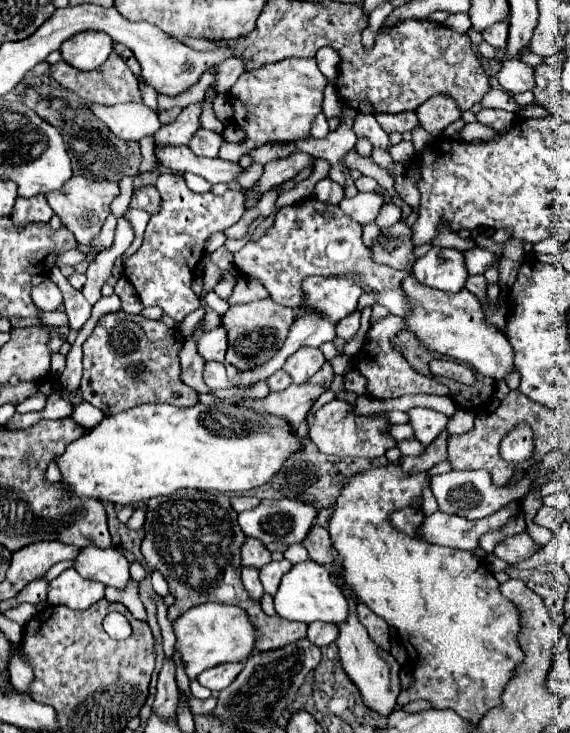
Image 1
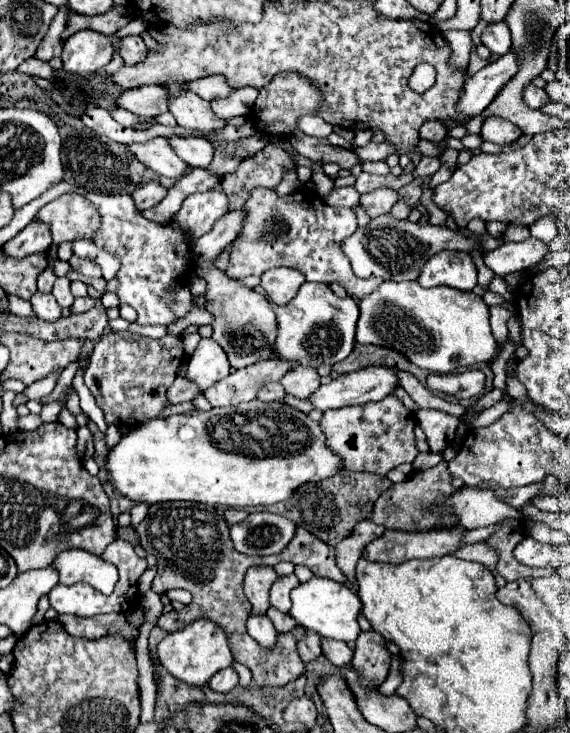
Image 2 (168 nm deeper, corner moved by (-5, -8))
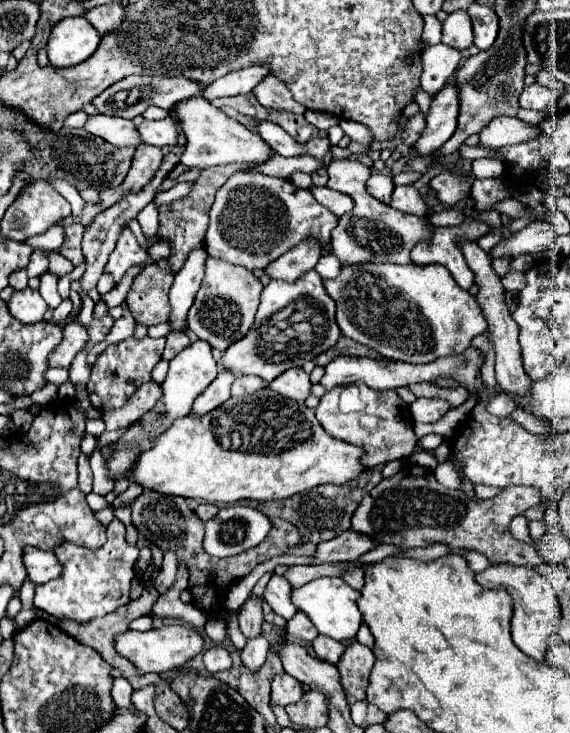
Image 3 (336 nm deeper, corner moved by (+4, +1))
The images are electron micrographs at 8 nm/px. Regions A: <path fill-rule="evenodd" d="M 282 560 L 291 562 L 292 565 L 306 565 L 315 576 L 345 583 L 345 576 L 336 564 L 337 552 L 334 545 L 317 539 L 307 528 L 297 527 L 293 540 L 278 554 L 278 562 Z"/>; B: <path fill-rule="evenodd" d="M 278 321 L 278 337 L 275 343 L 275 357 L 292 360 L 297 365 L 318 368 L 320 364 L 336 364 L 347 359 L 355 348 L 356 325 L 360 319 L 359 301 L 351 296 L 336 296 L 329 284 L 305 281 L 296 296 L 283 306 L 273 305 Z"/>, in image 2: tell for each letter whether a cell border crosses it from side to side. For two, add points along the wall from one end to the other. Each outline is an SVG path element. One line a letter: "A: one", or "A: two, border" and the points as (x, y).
A: one
B: one

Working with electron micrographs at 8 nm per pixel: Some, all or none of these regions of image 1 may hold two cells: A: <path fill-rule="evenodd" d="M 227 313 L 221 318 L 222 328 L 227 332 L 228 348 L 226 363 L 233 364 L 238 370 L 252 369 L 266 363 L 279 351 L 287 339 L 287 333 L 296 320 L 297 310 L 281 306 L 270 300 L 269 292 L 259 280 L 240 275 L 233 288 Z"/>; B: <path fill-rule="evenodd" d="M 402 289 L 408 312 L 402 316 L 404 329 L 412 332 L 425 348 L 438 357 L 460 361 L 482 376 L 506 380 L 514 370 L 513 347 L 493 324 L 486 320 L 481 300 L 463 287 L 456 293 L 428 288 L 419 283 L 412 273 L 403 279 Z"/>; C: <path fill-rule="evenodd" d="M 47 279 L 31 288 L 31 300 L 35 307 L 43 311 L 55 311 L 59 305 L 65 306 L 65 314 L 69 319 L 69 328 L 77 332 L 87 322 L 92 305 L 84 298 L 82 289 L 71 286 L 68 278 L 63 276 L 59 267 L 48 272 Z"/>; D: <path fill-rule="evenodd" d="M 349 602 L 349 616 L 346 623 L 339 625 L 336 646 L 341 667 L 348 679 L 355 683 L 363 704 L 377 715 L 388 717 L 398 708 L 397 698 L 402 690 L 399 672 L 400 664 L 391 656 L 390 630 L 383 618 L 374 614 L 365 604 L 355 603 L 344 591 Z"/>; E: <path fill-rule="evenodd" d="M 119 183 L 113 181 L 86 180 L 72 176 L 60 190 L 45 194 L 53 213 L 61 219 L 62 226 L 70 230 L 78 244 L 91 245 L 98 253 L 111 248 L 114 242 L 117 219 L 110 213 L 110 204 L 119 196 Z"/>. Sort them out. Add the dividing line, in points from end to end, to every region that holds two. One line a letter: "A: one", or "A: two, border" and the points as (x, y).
A: two, border (269, 297), (235, 303), (230, 306)
B: one
C: two, border (47, 278), (59, 289), (63, 303)
D: two, border (358, 603), (355, 611), (359, 623), (377, 646), (388, 651)
E: two, border (110, 213), (104, 219), (98, 234), (90, 243)

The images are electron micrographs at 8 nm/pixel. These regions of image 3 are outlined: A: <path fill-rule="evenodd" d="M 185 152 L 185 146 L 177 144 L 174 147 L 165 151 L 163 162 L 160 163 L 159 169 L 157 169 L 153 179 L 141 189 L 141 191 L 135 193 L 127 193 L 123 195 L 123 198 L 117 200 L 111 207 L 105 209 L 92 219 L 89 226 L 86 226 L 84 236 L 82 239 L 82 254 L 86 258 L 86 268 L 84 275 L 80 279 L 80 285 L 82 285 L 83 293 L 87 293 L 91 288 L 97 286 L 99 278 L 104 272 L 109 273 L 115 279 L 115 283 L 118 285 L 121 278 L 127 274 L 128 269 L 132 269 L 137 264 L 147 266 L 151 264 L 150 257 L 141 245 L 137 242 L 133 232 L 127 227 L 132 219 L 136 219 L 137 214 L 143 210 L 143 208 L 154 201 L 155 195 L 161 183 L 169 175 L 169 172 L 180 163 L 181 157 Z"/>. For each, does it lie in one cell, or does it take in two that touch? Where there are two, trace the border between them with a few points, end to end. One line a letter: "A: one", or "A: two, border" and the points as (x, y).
A: two, border (126, 225), (120, 231), (115, 246), (108, 254), (104, 267), (105, 271)

